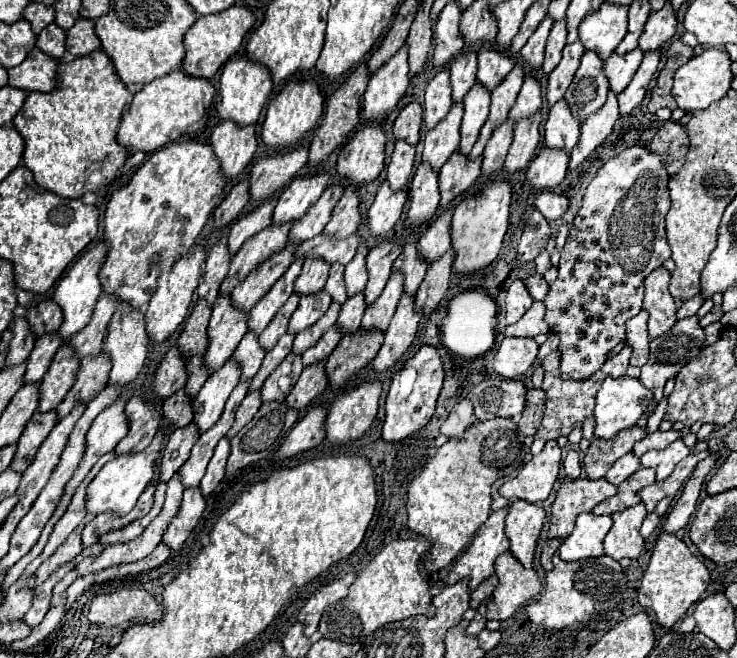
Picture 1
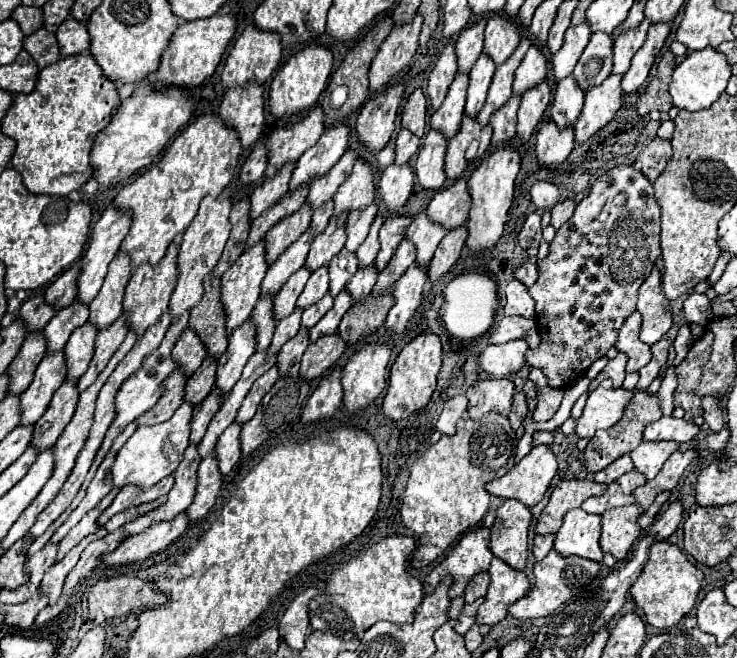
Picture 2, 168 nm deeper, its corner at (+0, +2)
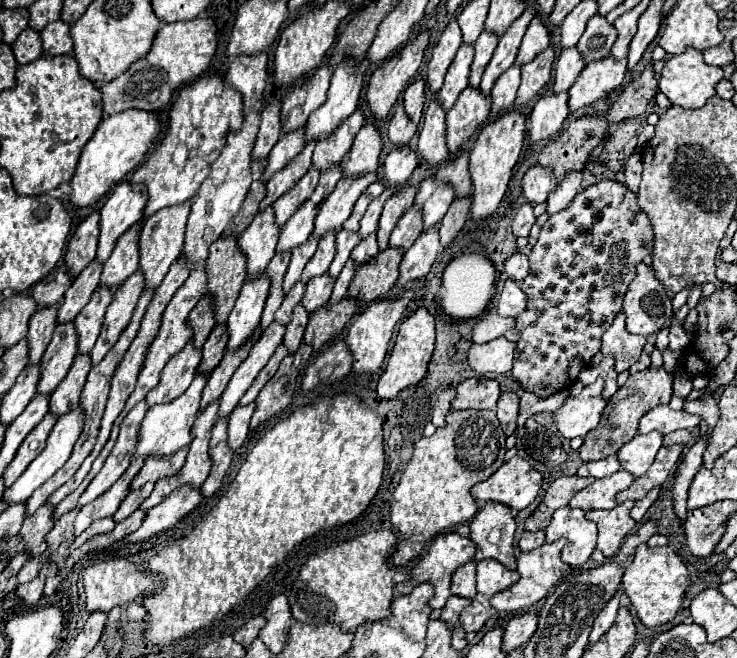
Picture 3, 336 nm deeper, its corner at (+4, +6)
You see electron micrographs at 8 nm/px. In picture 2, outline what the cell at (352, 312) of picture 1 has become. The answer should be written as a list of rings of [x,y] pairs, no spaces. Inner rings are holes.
[[[370,264],[370,268],[358,268],[358,272],[346,284],[348,292],[352,294],[352,300],[354,302],[364,300],[372,292],[372,288],[376,284],[376,278],[378,278],[378,272],[376,272],[374,264]]]

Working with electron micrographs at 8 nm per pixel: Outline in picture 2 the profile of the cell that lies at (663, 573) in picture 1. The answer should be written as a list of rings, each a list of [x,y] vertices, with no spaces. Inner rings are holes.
[[[656,542],[650,546],[648,562],[642,574],[630,586],[630,596],[636,602],[636,606],[642,608],[650,626],[658,630],[668,630],[676,626],[694,608],[702,580],[702,570],[698,570],[678,546],[668,542]]]

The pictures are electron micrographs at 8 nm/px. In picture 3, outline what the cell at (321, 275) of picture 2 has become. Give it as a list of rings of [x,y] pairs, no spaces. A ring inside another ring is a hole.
[[[336,234],[324,236],[324,240],[320,240],[316,254],[312,256],[312,260],[306,264],[306,268],[302,272],[302,282],[304,284],[308,284],[308,280],[312,280],[314,276],[322,276],[324,272],[328,272],[328,266],[334,260],[334,254],[336,254],[334,240],[336,240]]]

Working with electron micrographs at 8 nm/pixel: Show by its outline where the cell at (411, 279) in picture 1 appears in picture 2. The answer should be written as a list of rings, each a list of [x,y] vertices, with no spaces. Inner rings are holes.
[[[420,210],[414,216],[414,222],[410,224],[406,236],[412,240],[412,244],[418,250],[418,264],[428,264],[434,256],[436,246],[440,244],[442,236],[446,234],[444,228],[440,228],[440,224],[432,224],[432,220],[428,220],[428,216],[424,216],[426,210]]]

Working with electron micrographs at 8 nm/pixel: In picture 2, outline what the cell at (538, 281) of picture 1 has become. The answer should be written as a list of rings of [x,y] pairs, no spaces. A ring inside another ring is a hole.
[[[524,262],[522,266],[518,266],[514,270],[514,278],[530,288],[538,280],[538,268],[536,268],[536,264],[534,262]]]

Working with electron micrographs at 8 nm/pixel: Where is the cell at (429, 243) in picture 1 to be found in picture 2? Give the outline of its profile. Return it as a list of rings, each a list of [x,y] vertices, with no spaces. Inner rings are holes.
[[[460,178],[452,184],[446,184],[434,194],[432,202],[428,204],[428,216],[442,224],[446,230],[452,230],[466,224],[468,208],[470,208],[468,182],[466,178]]]

